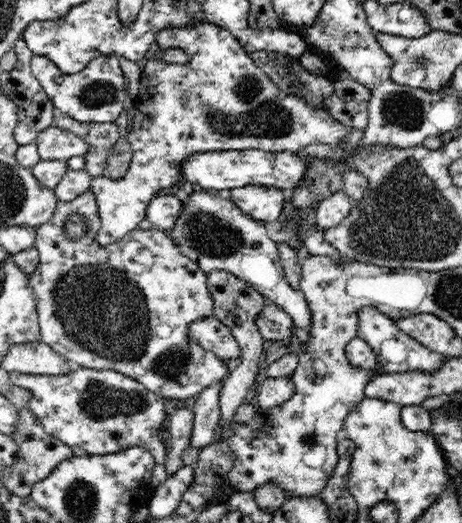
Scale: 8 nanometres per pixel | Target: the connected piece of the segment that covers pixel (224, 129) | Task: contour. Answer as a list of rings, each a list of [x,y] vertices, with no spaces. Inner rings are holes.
[[[200,23],[200,25],[194,25],[194,27],[186,28],[164,28],[154,39],[159,48],[159,51],[172,51],[174,49],[184,51],[185,55],[188,55],[188,63],[168,63],[163,61],[162,58],[154,56],[148,60],[146,66],[140,75],[139,94],[135,97],[135,108],[137,108],[136,116],[133,119],[134,129],[127,135],[128,143],[133,149],[133,158],[128,168],[128,171],[120,179],[110,179],[104,175],[93,177],[89,191],[95,193],[96,203],[99,209],[99,218],[101,219],[101,228],[97,231],[95,240],[99,242],[99,245],[106,246],[110,242],[118,241],[121,237],[124,237],[129,231],[138,228],[138,224],[147,215],[147,205],[151,203],[154,197],[158,196],[158,192],[161,189],[168,189],[176,185],[178,181],[182,181],[183,172],[182,165],[192,157],[192,155],[202,154],[204,152],[226,152],[228,150],[236,150],[242,152],[245,149],[259,149],[264,152],[278,153],[284,150],[298,150],[310,145],[311,143],[326,143],[326,145],[338,145],[338,143],[349,141],[357,136],[356,132],[350,126],[342,124],[342,122],[329,119],[328,113],[325,111],[313,111],[311,107],[307,107],[302,99],[297,99],[296,95],[292,93],[284,93],[282,89],[276,87],[273,81],[269,79],[262,69],[255,65],[253,59],[249,56],[248,52],[240,45],[240,42],[234,37],[228,30],[224,28],[216,27],[216,24]]]

